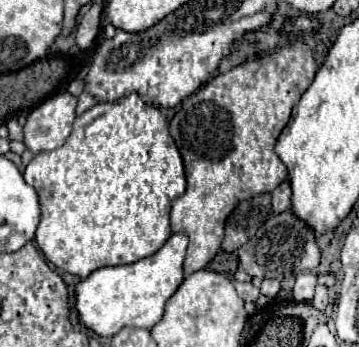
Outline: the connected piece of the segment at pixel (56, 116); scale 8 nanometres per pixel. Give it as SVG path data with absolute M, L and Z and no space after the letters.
M59 92L33 108L23 126L25 146L33 154L39 154L43 150L55 150L65 144L77 118L75 108L77 96L69 92Z

